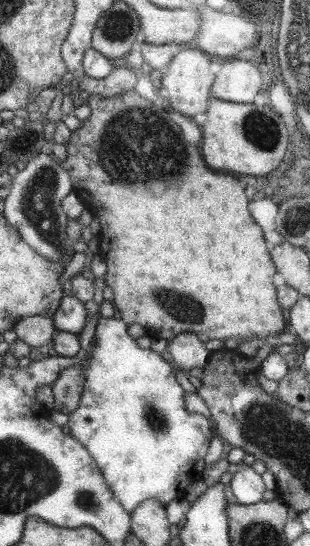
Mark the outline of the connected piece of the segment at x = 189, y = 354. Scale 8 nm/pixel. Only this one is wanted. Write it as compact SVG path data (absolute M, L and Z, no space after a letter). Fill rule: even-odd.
M183 332L168 341L169 352L181 371L187 372L191 368L203 368L211 357L205 342L197 334Z

